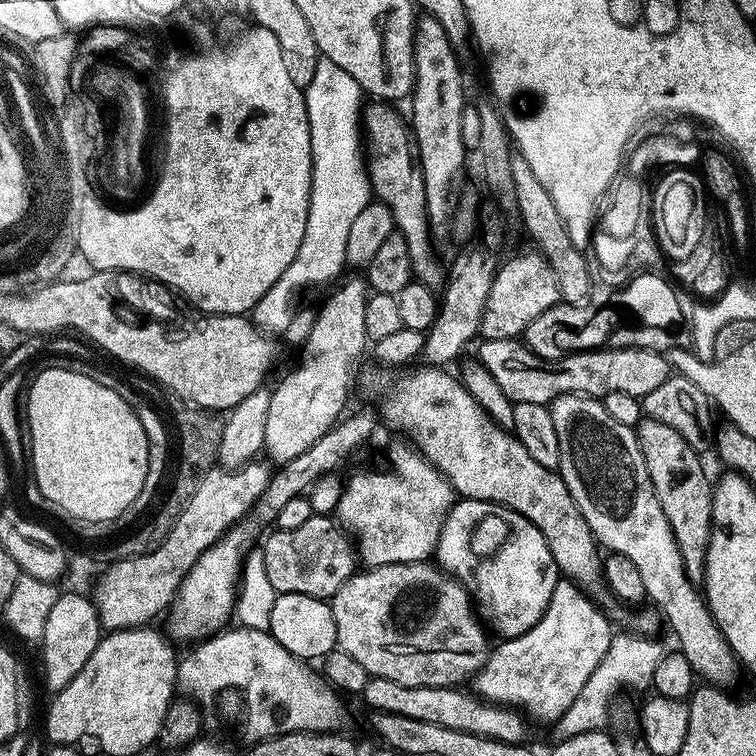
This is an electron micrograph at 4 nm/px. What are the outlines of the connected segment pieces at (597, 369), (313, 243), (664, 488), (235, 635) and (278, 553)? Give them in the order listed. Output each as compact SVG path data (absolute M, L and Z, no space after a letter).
M481 339L478 359L484 364L486 370L494 378L498 378L498 386L502 388L502 394L510 398L513 404L522 402L538 402L551 405L552 401L571 392L587 394L593 398L602 398L606 394L630 394L631 396L644 397L650 394L657 386L662 386L670 375L668 357L662 351L655 352L651 346L643 348L617 348L615 346L601 346L595 350L581 350L564 356L561 360L543 360L533 354L529 348L519 340L486 340Z
M320 58L314 66L314 78L310 78L310 86L303 89L303 94L312 147L312 193L306 234L294 262L286 266L286 274L262 294L250 313L252 323L269 334L284 332L291 326L299 292L319 284L331 285L341 279L340 271L348 264L346 241L350 239L350 230L358 214L374 200L372 181L368 178L362 153L362 93L358 82L354 82L342 66Z
M641 419L635 429L636 441L644 455L646 470L650 470L650 482L654 482L654 494L662 502L662 514L670 522L674 542L682 554L684 569L688 579L703 581L704 559L712 533L712 489L704 477L704 464L701 453L690 447L686 438L678 430L670 430L657 420Z
M234 626L234 628L229 627L227 630L221 630L214 636L207 637L195 645L196 648L188 657L181 659L179 661L178 667L176 669L176 682L179 691L183 693L185 697L194 698L197 704L201 704L204 700L208 700L208 696L212 694L212 690L218 690L222 686L246 686L250 690L250 710L246 712L246 718L242 718L242 710L234 712L234 714L226 714L222 717L222 712L220 712L219 723L224 726L235 726L240 729L242 735L244 735L245 745L251 746L253 744L258 744L262 740L270 740L273 736L285 736L291 732L340 732L348 724L348 708L343 704L341 693L337 692L327 680L324 679L323 675L319 671L316 672L311 668L313 666L311 663L305 662L303 659L296 657L294 654L290 653L288 650L284 649L282 645L272 636L270 631L264 631L262 629L250 629L241 626Z
M313 514L294 530L272 530L267 536L268 533L263 537L262 549L265 552L267 577L276 593L304 594L328 602L357 571L358 557L353 541L331 515Z

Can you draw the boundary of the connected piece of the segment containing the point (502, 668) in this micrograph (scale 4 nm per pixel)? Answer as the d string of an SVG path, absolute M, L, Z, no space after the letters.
M557 579L554 594L539 622L526 634L501 639L500 645L497 648L495 645L489 651L486 662L474 677L475 695L490 704L503 704L505 708L515 708L533 721L541 720L546 726L552 726L566 714L571 703L578 698L582 686L589 681L590 674L597 669L602 656L609 649L613 635L613 625L604 609L591 596L583 592L572 580Z

